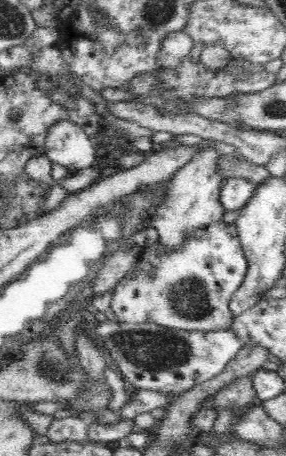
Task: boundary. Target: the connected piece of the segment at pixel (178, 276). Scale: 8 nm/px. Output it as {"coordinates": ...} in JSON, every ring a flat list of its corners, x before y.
{"coordinates":[[224,220,214,221,212,224,209,224,209,227,205,227,205,229,201,229,201,231,195,231,195,233,185,241,185,245,183,245,181,249,175,249,175,251,162,251,162,244,159,242,156,242,148,250,140,251,143,253,140,252,140,258,135,262,136,265,138,265,136,274,132,278,123,278,114,289,109,310,115,314,118,319,117,321,123,323,157,324,169,329,202,332,212,332,213,330,229,329,232,327,234,316,230,311,230,302,233,294,240,288,241,282,245,279,248,268,247,258,238,239,235,223,226,224]]}

